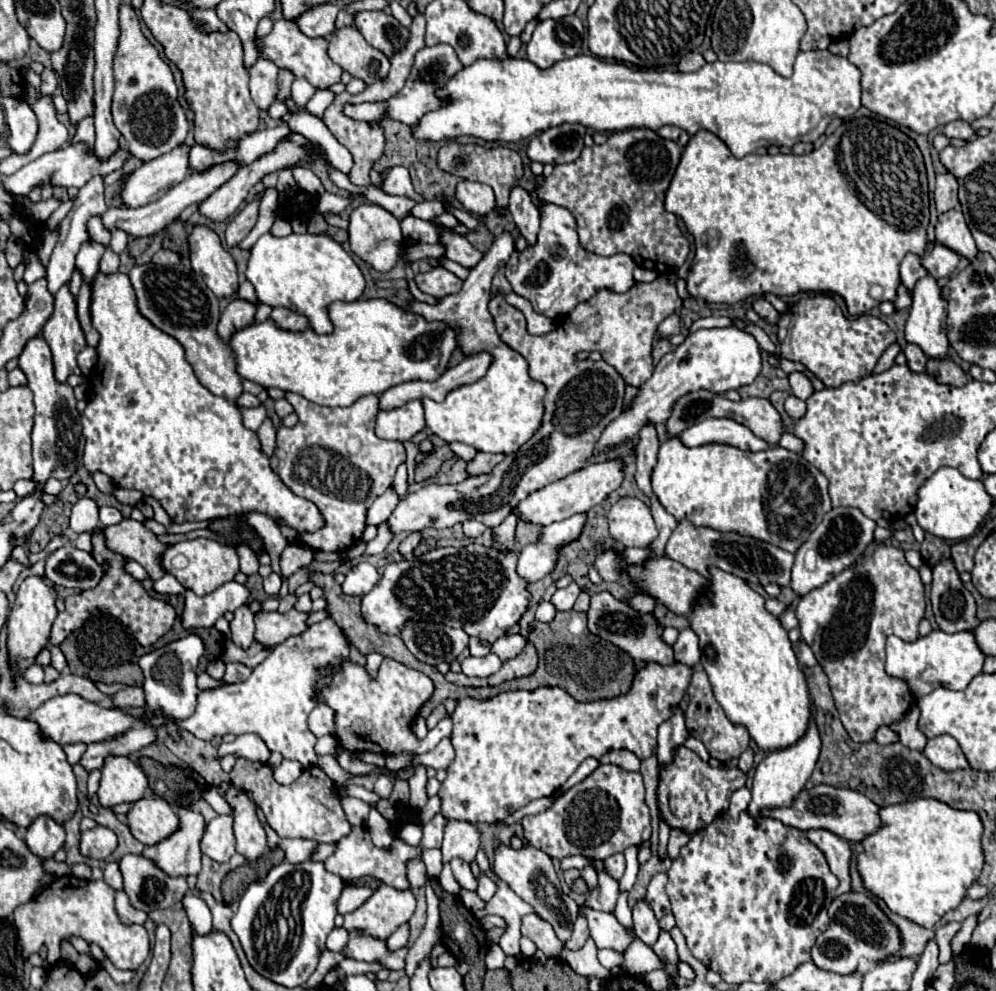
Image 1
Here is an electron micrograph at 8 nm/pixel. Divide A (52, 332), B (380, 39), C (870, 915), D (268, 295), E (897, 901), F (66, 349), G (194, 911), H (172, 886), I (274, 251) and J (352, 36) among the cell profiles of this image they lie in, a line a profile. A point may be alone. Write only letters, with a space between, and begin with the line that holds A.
A F
B
C
D I
E
G
H
J

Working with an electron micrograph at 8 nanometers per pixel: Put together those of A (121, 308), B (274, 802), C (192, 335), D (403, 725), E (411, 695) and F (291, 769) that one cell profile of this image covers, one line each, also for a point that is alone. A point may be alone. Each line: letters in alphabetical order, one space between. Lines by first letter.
A
B
C
D E
F

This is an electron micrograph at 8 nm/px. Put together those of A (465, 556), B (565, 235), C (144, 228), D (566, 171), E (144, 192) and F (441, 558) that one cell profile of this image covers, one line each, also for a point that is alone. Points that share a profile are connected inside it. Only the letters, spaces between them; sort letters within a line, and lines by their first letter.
A F
B
C
D
E

